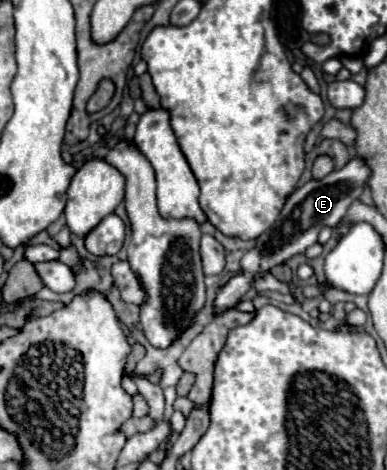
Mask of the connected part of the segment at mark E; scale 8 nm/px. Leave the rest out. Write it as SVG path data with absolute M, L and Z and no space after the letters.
M360 156L350 158L340 170L332 170L326 178L322 180L308 180L304 186L294 190L290 198L286 200L278 220L256 238L256 246L248 250L242 258L242 268L238 274L234 274L216 294L214 298L214 314L222 314L230 308L236 308L242 296L252 288L256 278L262 278L264 274L270 272L270 268L284 264L286 260L304 254L308 246L318 242L320 228L334 228L340 224L340 220L346 216L346 208L354 204L354 200L360 200L364 188L368 186L370 180L370 166L366 160Z

